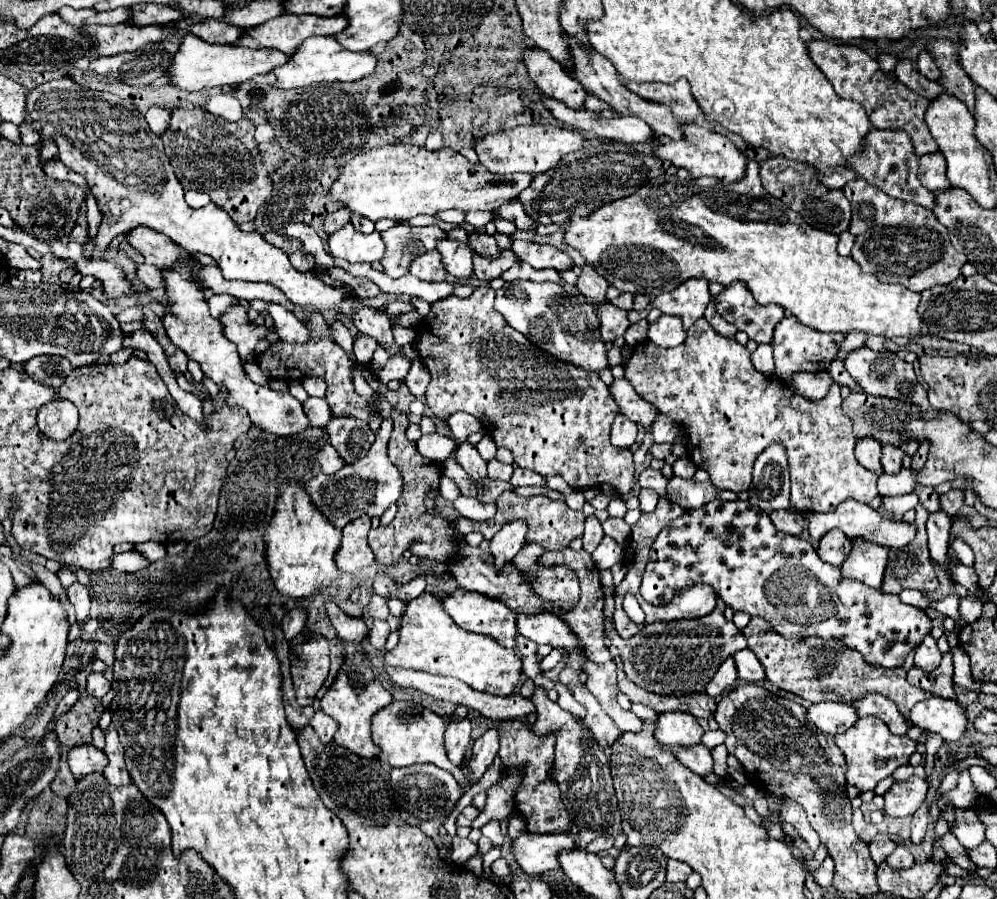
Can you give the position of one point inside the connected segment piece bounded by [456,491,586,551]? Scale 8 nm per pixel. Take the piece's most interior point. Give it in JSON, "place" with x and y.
{"place":[552,524]}

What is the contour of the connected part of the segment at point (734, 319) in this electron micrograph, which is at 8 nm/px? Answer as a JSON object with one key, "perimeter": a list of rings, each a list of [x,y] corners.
{"perimeter":[[[740,281],[724,287],[724,291],[714,297],[714,307],[726,321],[736,325],[738,331],[744,331],[758,345],[772,343],[774,327],[786,315],[780,305],[758,305],[748,293],[748,287]]]}

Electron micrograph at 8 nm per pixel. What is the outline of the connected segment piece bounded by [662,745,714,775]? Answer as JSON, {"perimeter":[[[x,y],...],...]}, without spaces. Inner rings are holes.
{"perimeter":[[[694,745],[692,749],[680,749],[680,747],[664,747],[676,755],[676,759],[680,759],[680,763],[684,763],[688,769],[692,769],[698,775],[708,775],[712,773],[712,755],[710,749],[706,749],[704,745]]]}

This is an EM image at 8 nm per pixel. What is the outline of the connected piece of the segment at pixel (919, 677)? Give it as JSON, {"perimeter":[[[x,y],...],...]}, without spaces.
{"perimeter":[[[946,653],[942,663],[932,673],[927,673],[915,665],[907,672],[907,680],[914,687],[920,687],[936,697],[954,699],[954,683],[952,683],[952,655]]]}

